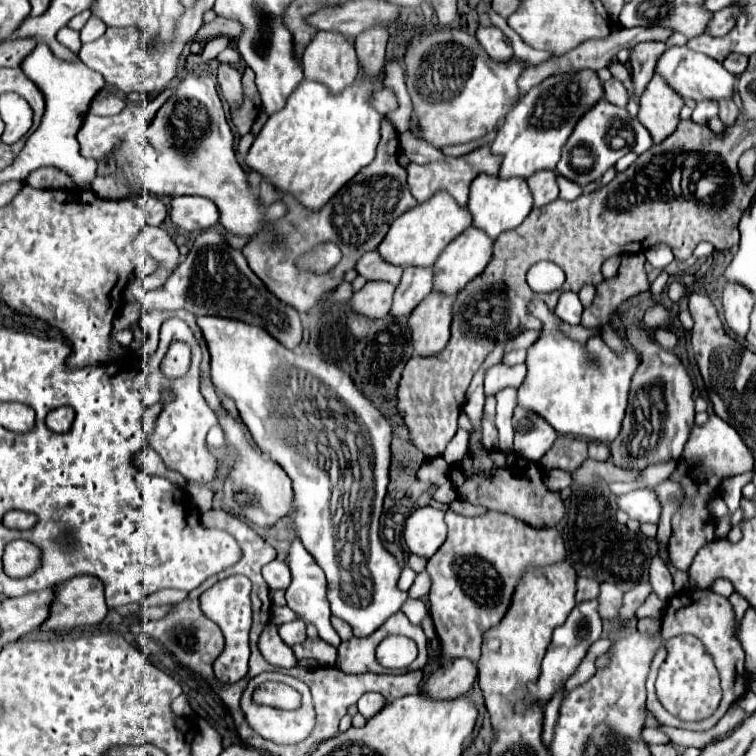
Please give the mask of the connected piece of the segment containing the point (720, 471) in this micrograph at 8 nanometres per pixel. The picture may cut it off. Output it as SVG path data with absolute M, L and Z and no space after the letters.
M711 413L705 425L693 425L685 451L683 451L681 459L677 461L677 471L671 475L671 479L679 481L685 489L685 501L683 501L681 509L675 513L673 533L671 533L668 543L669 557L671 557L673 567L687 571L691 567L697 551L703 545L713 541L715 517L709 513L707 501L713 493L717 493L719 483L725 477L737 475L737 473L747 473L747 471L753 471L753 453L743 443L741 435L729 423L725 423L721 417Z

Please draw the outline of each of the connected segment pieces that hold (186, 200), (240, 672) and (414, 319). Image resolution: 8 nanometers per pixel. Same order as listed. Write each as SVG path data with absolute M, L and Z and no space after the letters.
M173 197L171 199L171 221L183 231L203 231L219 221L217 205L207 197Z
M233 575L223 581L217 581L211 589L207 589L199 601L201 611L215 621L223 635L225 635L225 649L213 663L215 675L223 683L235 683L247 675L247 661L249 661L249 629L251 629L251 581L245 575Z
M431 291L411 313L409 325L413 333L413 343L415 343L415 355L435 355L445 349L449 341L449 327L451 327L451 317L453 317L453 303L457 299L457 293L447 295L447 293L437 293Z

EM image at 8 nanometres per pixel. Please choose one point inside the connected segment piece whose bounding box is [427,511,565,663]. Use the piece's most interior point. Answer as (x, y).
(467, 598)

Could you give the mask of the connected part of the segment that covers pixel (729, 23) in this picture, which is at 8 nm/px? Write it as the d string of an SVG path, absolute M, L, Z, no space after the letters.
M725 7L725 9L717 11L709 23L707 33L715 35L715 37L729 33L735 27L735 15L739 15L739 7Z

